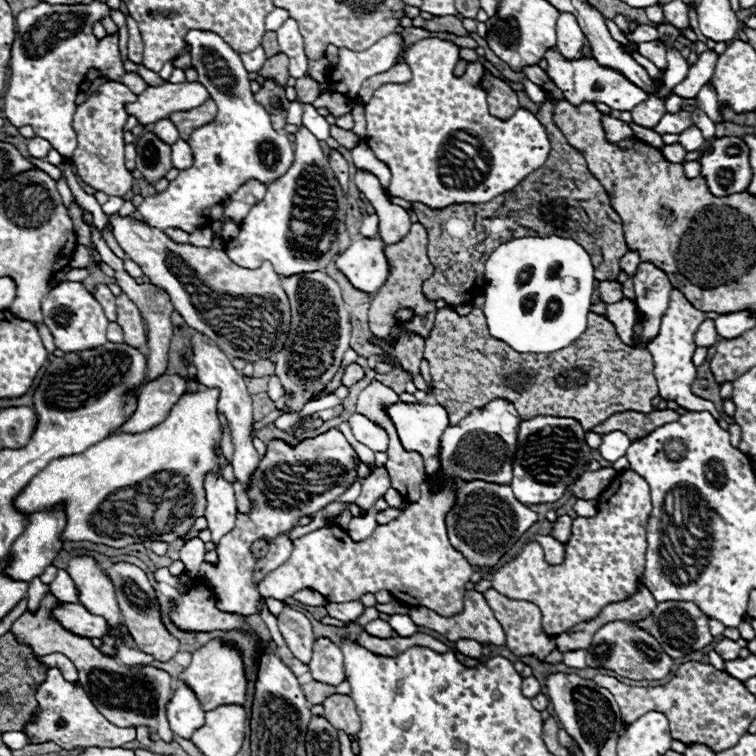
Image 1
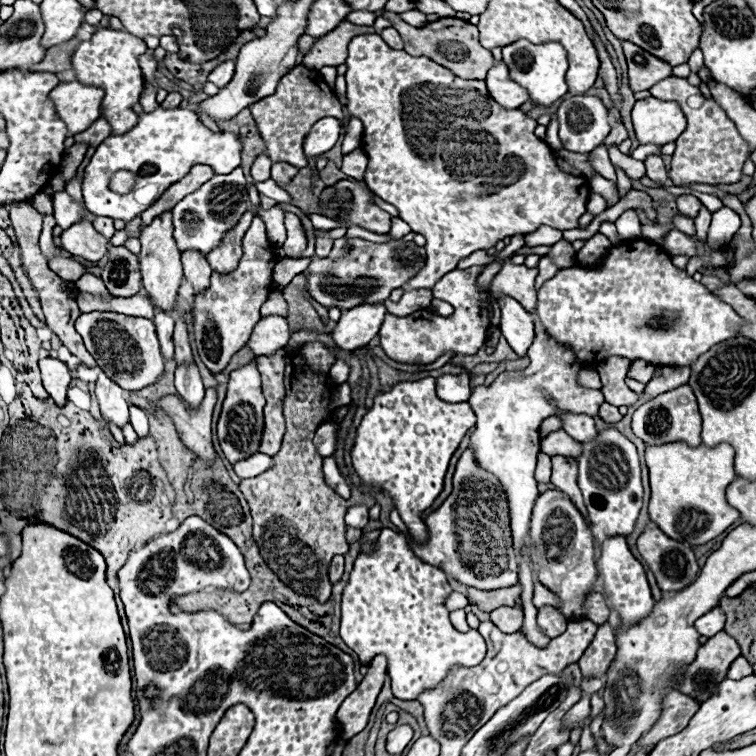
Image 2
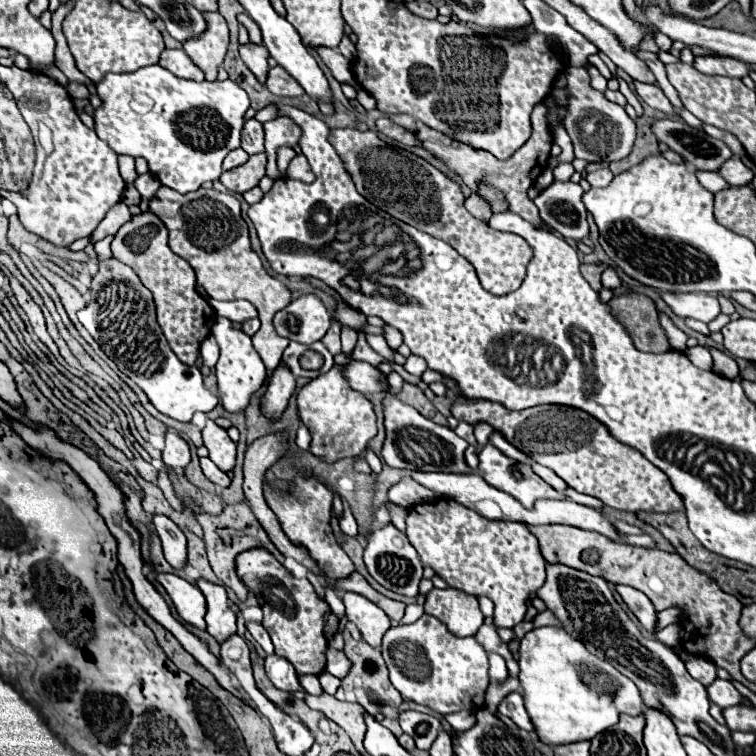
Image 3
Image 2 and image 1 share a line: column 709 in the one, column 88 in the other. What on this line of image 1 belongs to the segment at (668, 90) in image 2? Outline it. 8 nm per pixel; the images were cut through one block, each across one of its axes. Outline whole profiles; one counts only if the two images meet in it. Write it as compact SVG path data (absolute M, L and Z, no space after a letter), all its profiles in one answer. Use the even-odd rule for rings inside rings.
M106 82L86 102L82 102L76 108L76 114L72 118L72 128L76 130L76 140L78 140L78 148L72 154L76 174L88 186L108 196L124 196L132 188L134 178L124 166L122 126L128 120L124 104L134 100L136 100L136 94L132 94L122 82Z

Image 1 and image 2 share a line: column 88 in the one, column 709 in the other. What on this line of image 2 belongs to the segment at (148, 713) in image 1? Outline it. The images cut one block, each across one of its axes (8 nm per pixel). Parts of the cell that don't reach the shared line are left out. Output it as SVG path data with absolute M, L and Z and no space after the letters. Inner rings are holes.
M718 632L700 646L696 660L684 668L684 682L678 690L692 696L698 704L706 702L706 698L716 692L718 684L726 680L726 672L738 656L738 642L730 634Z

